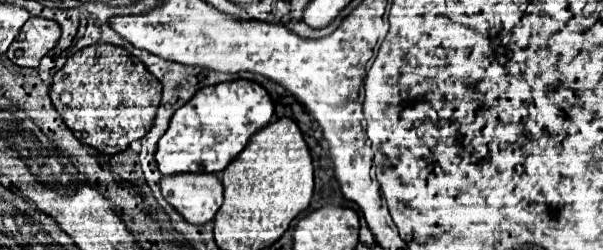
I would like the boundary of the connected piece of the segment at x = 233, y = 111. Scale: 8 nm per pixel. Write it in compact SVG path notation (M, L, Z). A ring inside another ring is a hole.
M232 81L200 89L182 105L168 131L158 141L156 163L162 175L174 173L220 173L248 145L250 137L266 127L274 115L274 105L264 87L254 81Z

